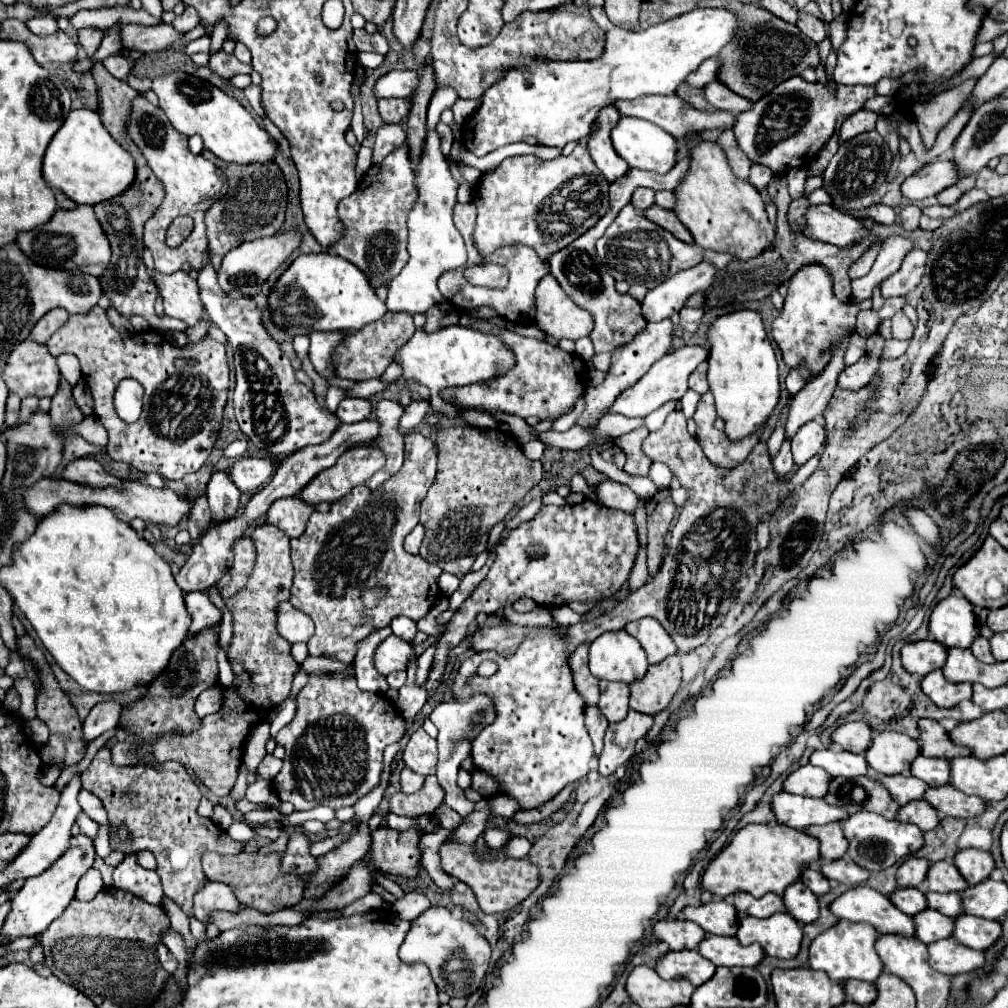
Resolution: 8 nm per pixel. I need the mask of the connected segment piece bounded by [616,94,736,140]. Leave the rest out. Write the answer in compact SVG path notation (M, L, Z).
M676 94L670 96L644 96L644 98L636 98L636 100L628 100L628 102L616 102L616 108L620 114L624 116L634 116L634 118L644 118L648 122L658 124L660 128L668 130L672 136L676 136L678 140L684 140L688 134L700 134L704 130L730 130L736 124L736 116L732 112L724 112L724 110L712 110L712 112L702 112L696 110L692 104L684 102L682 98L678 98Z

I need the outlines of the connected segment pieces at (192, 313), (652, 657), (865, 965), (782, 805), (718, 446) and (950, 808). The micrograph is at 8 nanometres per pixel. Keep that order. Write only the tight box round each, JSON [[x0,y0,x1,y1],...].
[[154,270,206,326],[626,618,678,664],[810,920,884,982],[772,792,848,830],[694,392,760,468],[924,784,986,818]]

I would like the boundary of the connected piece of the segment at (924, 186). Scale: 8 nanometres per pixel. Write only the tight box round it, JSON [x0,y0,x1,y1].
[902,160,962,200]

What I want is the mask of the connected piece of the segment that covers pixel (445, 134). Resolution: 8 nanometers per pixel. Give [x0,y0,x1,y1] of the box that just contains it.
[436,122,452,156]

